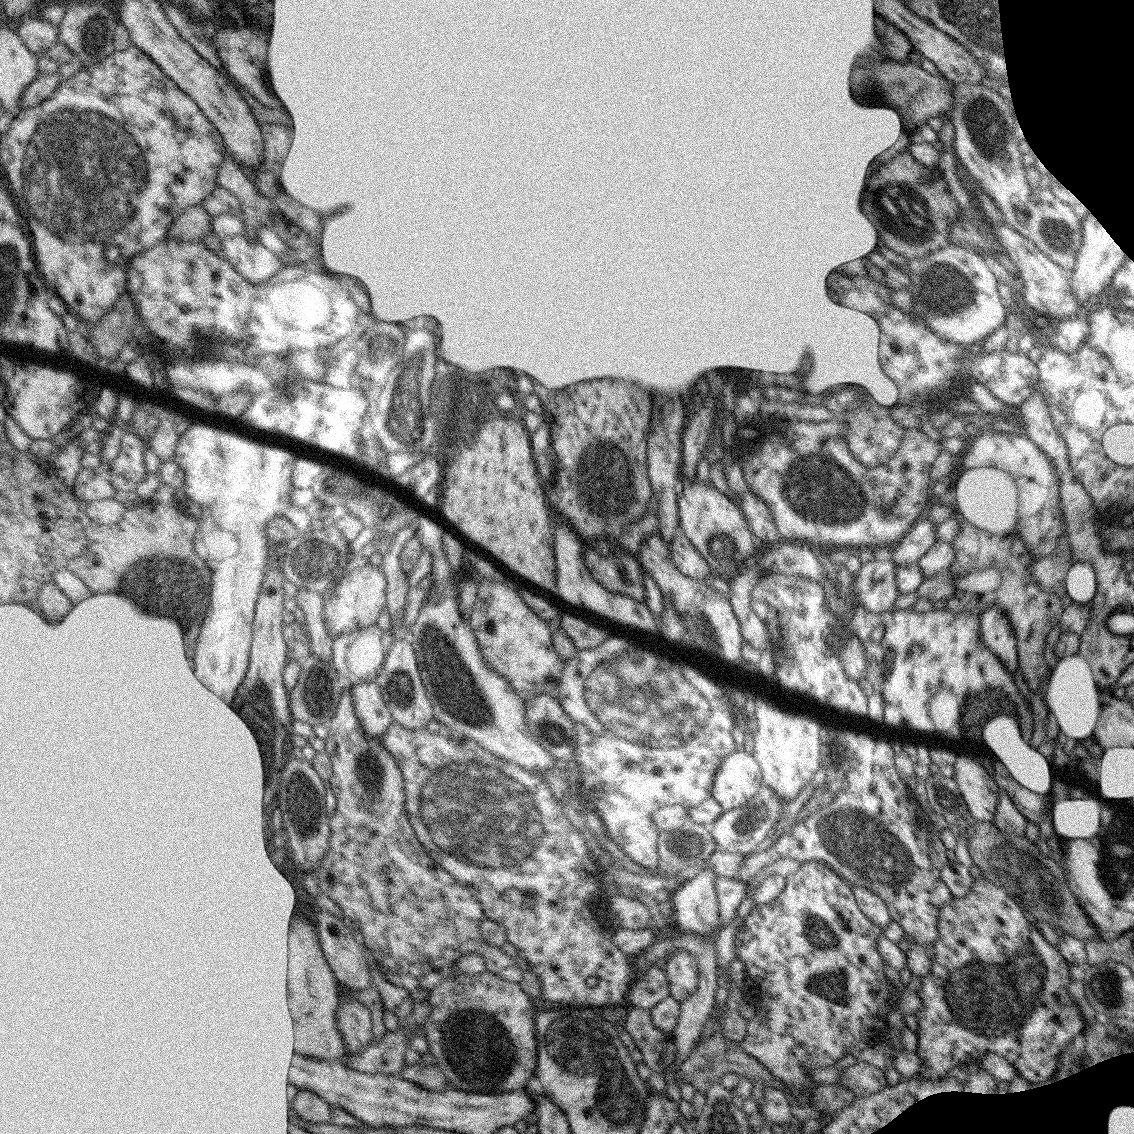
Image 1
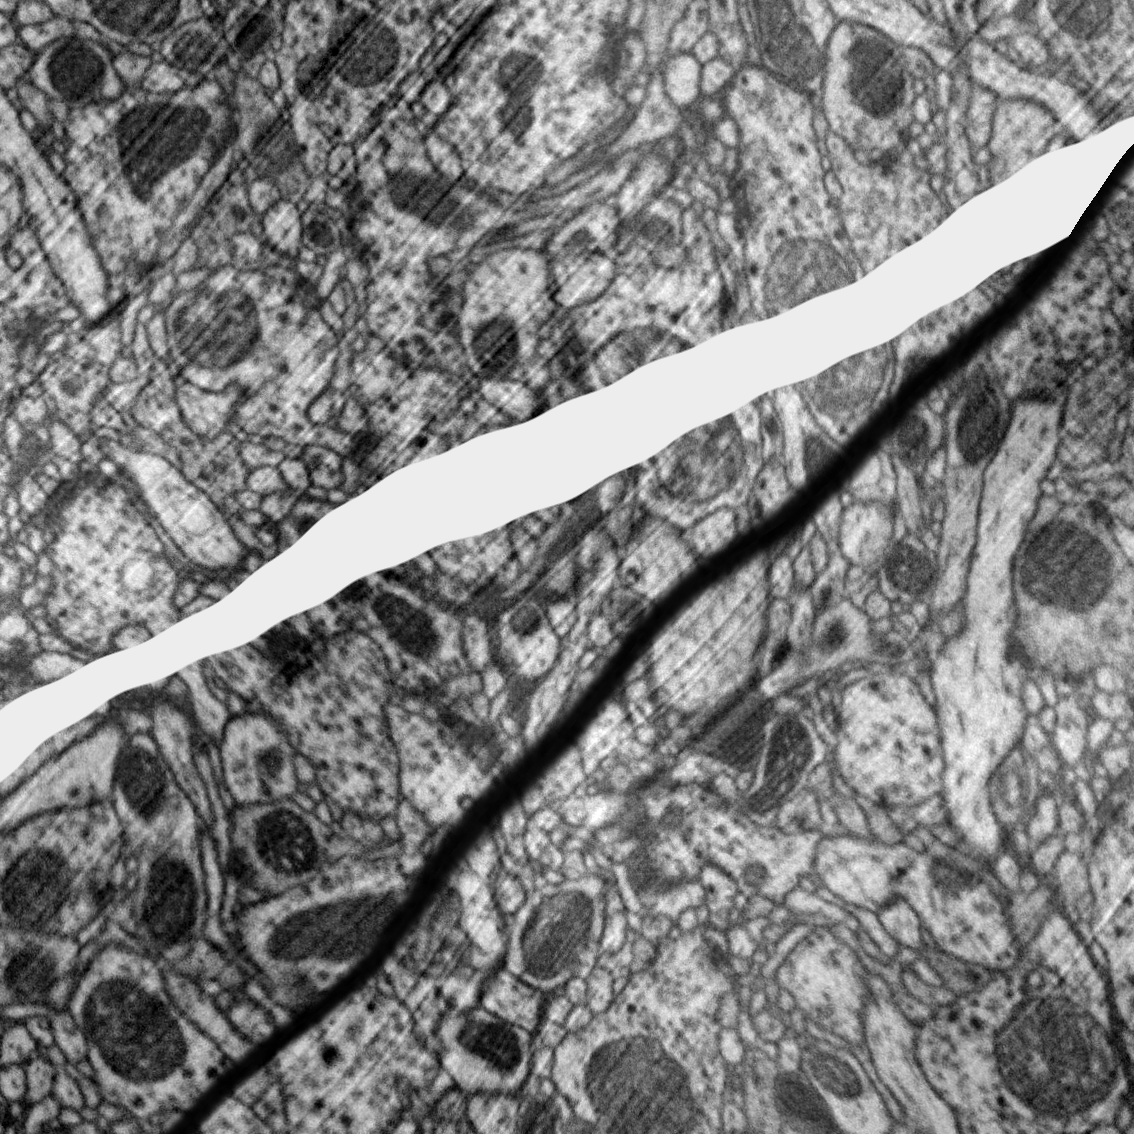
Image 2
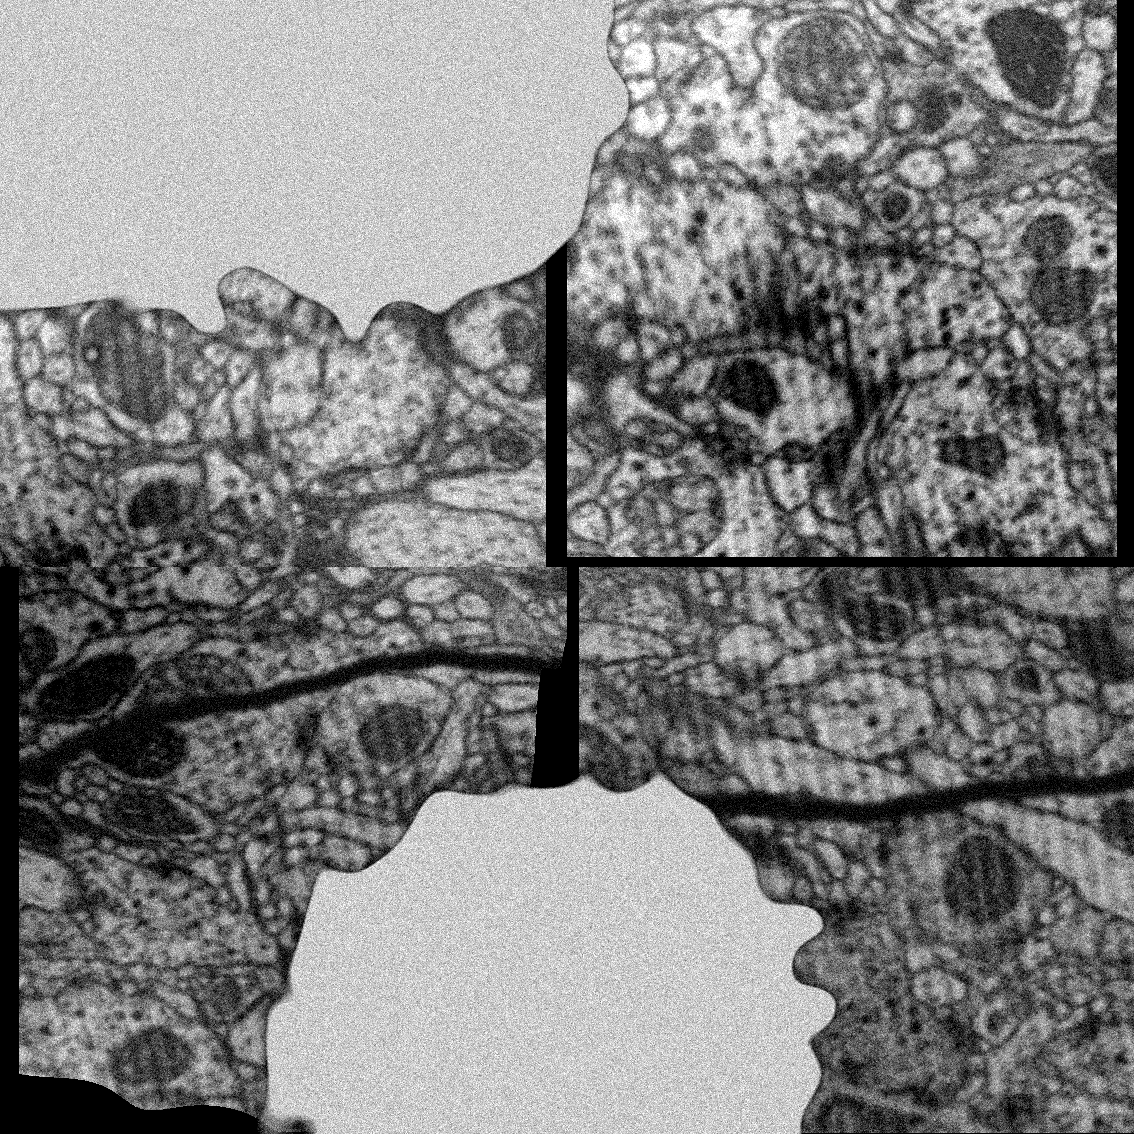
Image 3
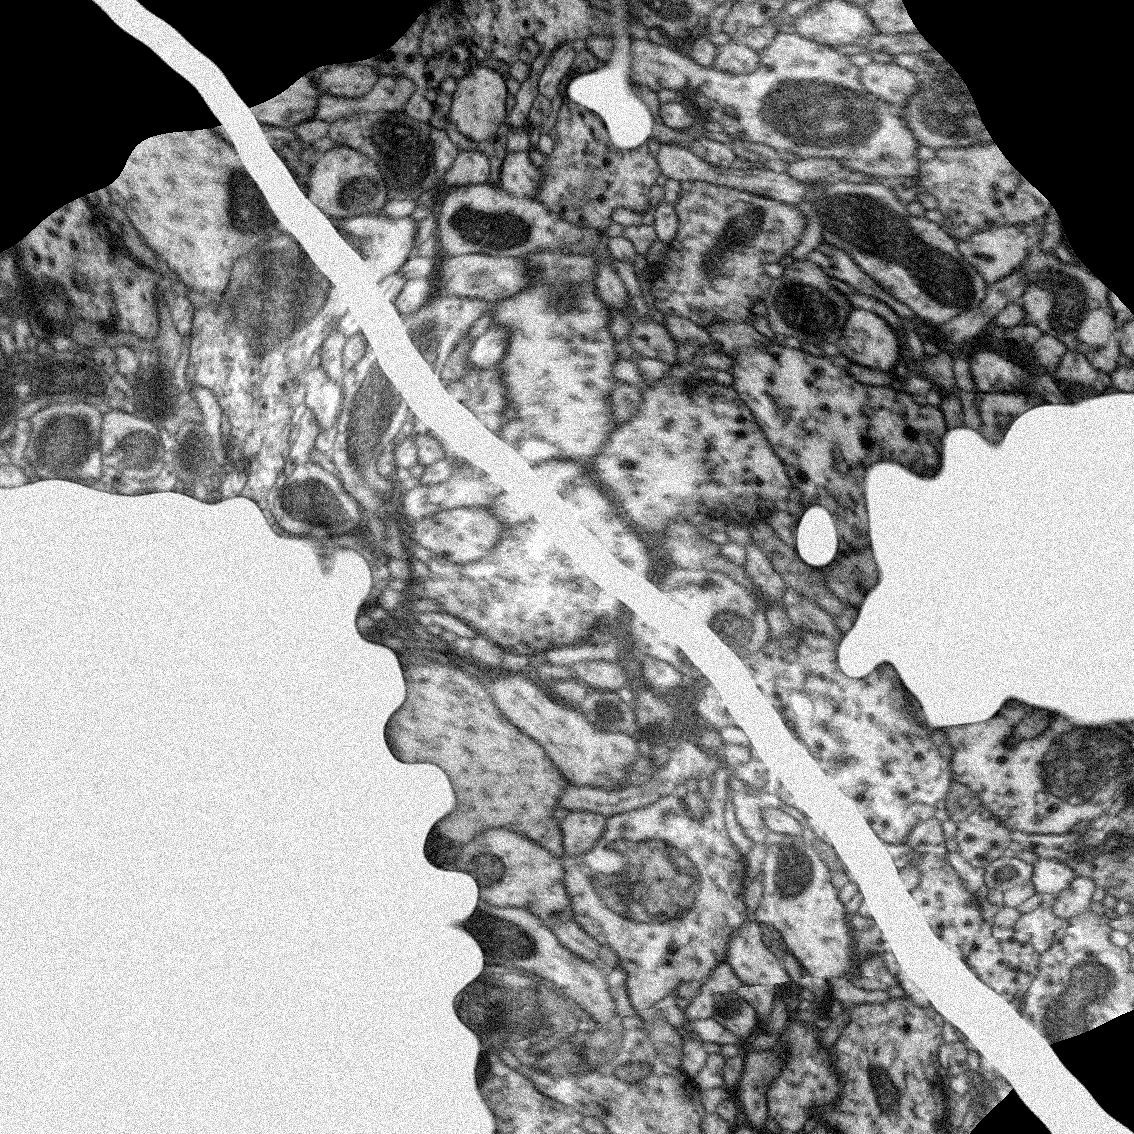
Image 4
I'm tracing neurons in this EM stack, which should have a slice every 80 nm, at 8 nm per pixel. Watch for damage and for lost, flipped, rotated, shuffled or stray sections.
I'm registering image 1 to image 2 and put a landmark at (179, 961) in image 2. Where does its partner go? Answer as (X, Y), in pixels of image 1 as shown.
(967, 87)

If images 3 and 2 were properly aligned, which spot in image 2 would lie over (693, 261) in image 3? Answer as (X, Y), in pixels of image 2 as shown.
(407, 401)

